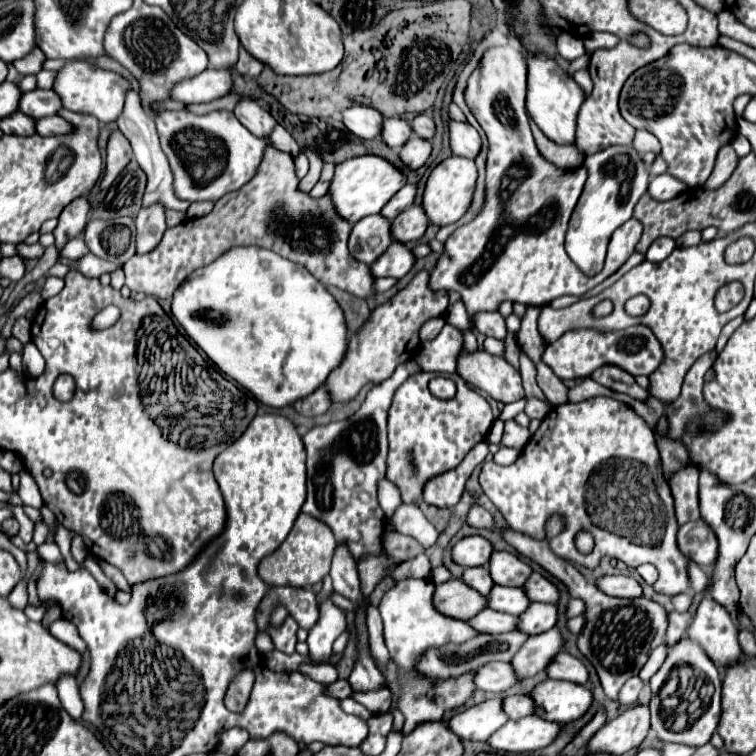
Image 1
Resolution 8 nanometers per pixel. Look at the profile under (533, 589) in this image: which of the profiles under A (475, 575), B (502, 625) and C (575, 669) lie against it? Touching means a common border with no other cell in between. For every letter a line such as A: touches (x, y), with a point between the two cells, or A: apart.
A: apart
B: apart
C: apart

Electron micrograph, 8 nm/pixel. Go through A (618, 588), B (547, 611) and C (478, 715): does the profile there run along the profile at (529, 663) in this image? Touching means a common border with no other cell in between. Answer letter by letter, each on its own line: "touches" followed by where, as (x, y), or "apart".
A: apart
B: touches (542, 632)
C: apart

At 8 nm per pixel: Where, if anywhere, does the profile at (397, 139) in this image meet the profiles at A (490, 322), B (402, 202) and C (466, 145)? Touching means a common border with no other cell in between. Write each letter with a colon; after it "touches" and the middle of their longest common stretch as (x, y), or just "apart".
A: apart
B: apart
C: apart

